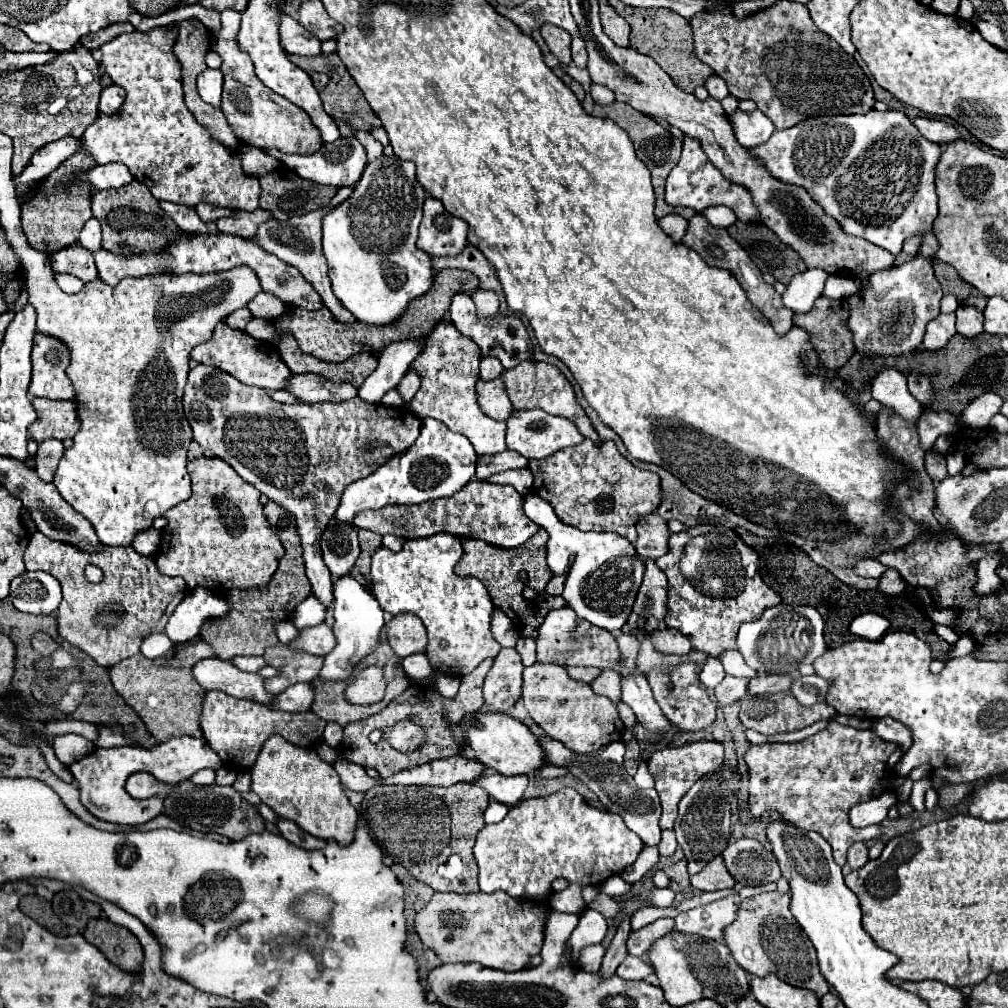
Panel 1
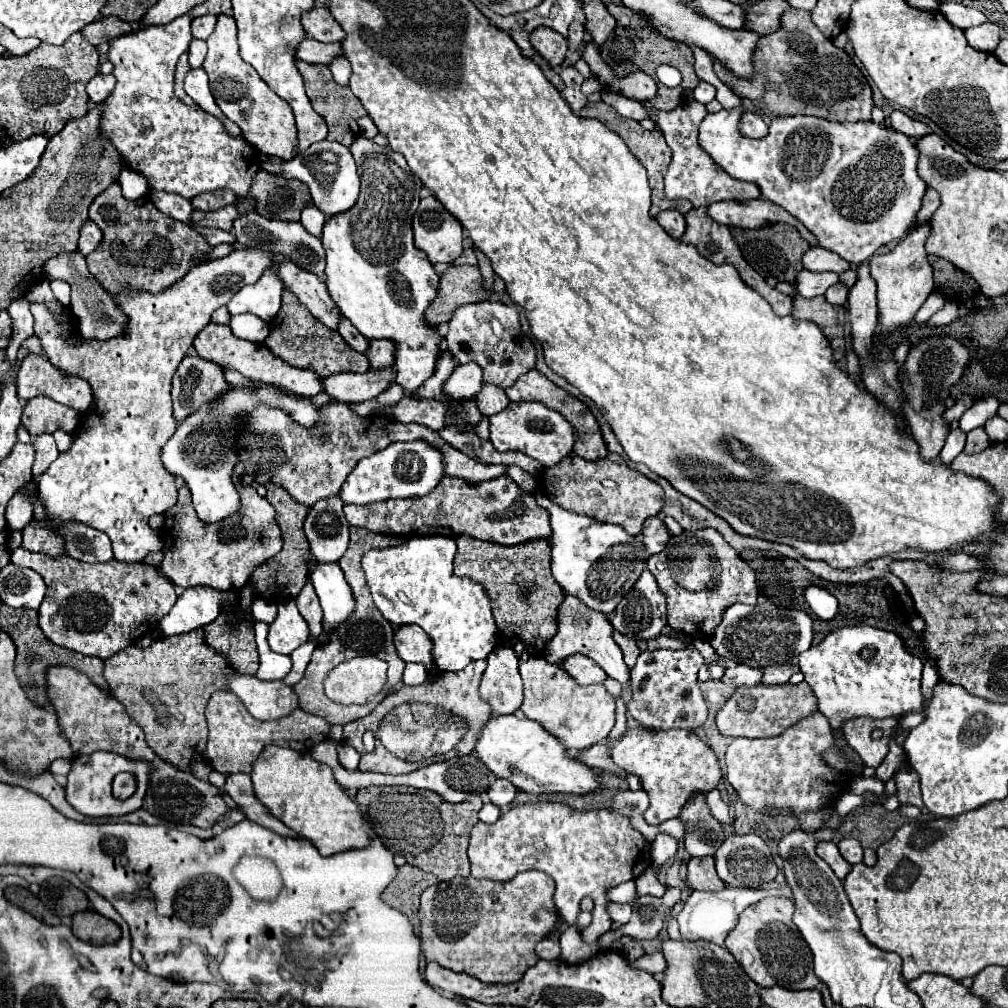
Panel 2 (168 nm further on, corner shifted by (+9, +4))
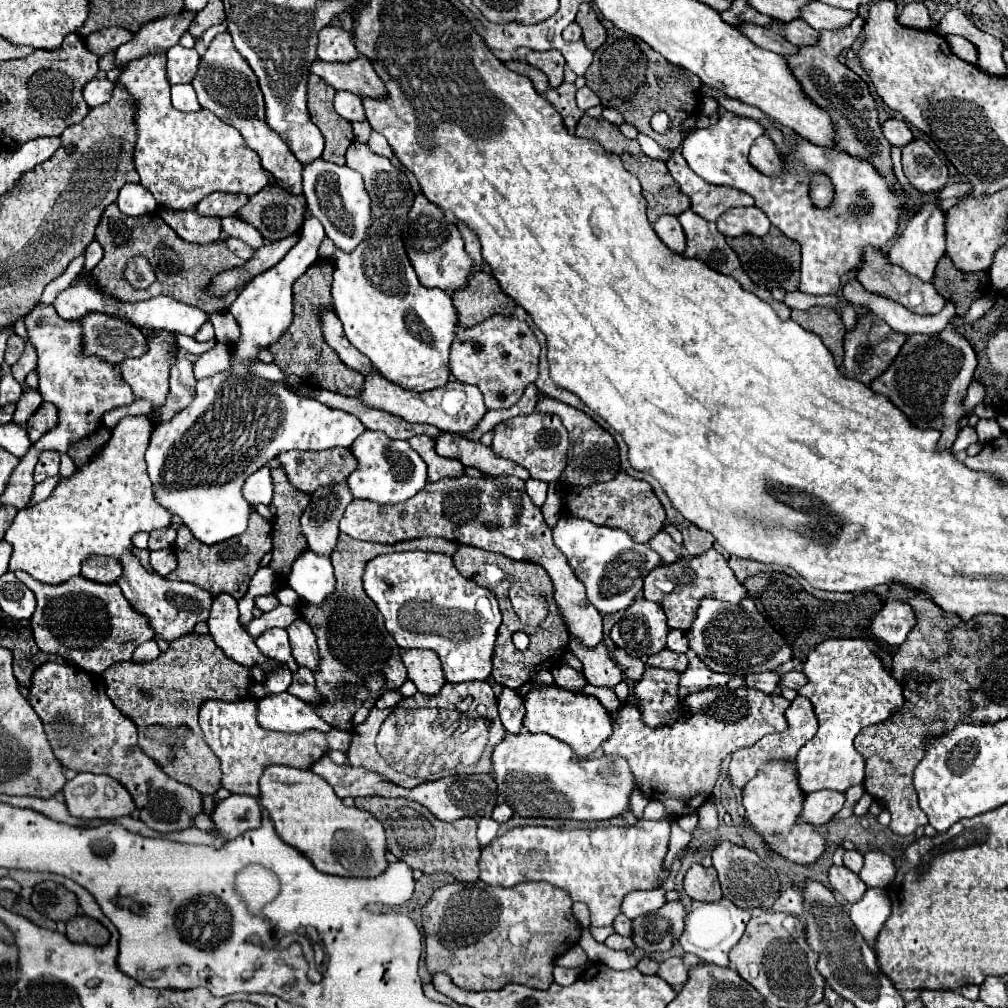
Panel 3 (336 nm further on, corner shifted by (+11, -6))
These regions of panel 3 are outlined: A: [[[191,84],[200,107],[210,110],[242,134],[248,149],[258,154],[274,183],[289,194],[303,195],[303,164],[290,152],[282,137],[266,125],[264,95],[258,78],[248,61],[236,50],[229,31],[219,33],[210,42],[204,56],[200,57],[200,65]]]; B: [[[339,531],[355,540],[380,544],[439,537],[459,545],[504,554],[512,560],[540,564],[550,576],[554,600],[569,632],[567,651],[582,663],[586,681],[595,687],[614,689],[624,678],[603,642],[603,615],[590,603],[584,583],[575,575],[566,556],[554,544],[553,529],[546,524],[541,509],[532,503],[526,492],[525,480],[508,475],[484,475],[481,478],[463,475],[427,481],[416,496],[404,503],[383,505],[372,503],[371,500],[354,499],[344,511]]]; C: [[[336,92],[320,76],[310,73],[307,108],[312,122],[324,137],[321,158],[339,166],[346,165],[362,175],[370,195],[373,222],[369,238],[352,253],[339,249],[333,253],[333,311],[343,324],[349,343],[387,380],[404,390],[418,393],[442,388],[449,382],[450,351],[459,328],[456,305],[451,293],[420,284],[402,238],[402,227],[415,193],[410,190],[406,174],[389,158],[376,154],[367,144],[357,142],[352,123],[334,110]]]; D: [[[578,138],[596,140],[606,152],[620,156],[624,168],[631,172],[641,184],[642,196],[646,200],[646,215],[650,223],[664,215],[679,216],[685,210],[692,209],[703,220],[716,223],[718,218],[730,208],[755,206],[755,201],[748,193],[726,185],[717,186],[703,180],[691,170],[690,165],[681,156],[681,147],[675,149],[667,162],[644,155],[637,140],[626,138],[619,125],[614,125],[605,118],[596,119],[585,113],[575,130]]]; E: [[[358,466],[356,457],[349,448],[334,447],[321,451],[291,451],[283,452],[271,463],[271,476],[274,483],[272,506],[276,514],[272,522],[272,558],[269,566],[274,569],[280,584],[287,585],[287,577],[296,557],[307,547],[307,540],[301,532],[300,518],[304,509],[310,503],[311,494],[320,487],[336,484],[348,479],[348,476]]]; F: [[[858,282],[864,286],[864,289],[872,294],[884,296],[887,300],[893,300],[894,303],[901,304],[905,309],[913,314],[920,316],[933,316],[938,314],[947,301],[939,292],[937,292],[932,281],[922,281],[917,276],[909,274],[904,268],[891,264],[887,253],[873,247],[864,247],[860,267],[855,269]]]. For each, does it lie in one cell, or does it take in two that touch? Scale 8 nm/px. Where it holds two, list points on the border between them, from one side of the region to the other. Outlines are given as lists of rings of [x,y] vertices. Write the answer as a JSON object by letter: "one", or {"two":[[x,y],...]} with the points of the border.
{"A":"one","B":{"two":[[569,635],[573,635],[585,646],[594,646],[600,640],[602,641]]},"C":{"two":[[354,138],[345,152],[345,164]]},"D":{"two":[[666,162],[669,174],[677,183],[679,189],[689,199],[691,208]]},"E":{"two":[[275,462],[280,464],[294,486],[301,491],[306,491],[310,495]]},"F":"one"}

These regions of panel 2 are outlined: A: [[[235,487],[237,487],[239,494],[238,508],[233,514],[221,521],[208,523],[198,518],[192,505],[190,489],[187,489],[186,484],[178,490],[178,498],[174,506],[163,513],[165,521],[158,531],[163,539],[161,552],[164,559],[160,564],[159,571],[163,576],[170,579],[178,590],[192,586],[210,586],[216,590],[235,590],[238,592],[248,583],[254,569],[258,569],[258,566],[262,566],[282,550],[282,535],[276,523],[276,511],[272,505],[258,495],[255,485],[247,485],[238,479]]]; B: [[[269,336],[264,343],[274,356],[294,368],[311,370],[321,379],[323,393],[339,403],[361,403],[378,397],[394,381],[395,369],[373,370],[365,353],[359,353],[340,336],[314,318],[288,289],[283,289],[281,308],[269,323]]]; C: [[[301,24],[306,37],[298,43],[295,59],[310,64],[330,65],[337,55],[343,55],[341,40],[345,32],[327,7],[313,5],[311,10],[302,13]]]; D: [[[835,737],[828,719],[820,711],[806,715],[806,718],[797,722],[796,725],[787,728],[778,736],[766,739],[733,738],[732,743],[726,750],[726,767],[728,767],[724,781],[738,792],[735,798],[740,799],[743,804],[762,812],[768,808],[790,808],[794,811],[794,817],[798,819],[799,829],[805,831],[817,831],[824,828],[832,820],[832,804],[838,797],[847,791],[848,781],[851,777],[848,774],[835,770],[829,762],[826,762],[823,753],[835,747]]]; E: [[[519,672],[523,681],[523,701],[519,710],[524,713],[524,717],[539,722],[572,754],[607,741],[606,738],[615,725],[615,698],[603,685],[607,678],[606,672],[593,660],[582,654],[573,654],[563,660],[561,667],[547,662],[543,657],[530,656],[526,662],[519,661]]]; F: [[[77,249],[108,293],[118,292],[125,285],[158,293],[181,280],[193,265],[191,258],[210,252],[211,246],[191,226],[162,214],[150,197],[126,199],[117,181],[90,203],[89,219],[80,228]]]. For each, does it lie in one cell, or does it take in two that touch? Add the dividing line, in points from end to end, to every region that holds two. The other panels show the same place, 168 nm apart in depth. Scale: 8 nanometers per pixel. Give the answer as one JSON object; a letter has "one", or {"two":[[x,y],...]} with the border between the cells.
{"A":"one","B":{"two":[[370,369],[364,373],[347,371],[332,373],[320,378]]},"C":{"two":[[306,37],[309,36],[322,42],[338,41],[340,43]]},"D":"one","E":{"two":[[563,667],[579,683],[602,684]]},"F":{"two":[[88,219],[99,228],[102,236],[96,247],[85,256]]}}

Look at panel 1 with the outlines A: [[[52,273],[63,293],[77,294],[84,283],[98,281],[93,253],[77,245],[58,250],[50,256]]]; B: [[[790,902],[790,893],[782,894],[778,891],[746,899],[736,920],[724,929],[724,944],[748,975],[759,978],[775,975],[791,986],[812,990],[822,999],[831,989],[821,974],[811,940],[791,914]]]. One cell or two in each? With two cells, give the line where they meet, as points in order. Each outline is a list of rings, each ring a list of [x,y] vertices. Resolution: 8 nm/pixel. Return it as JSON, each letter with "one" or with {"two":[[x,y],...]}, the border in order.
{"A":{"two":[[55,276],[58,273],[69,273],[72,276],[76,276],[83,283]]},"B":"one"}

